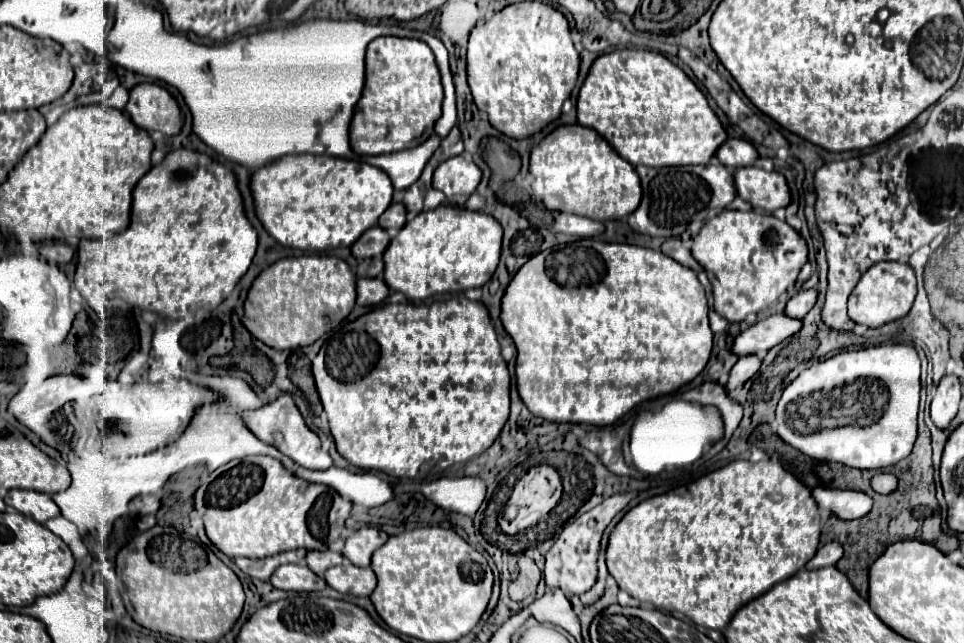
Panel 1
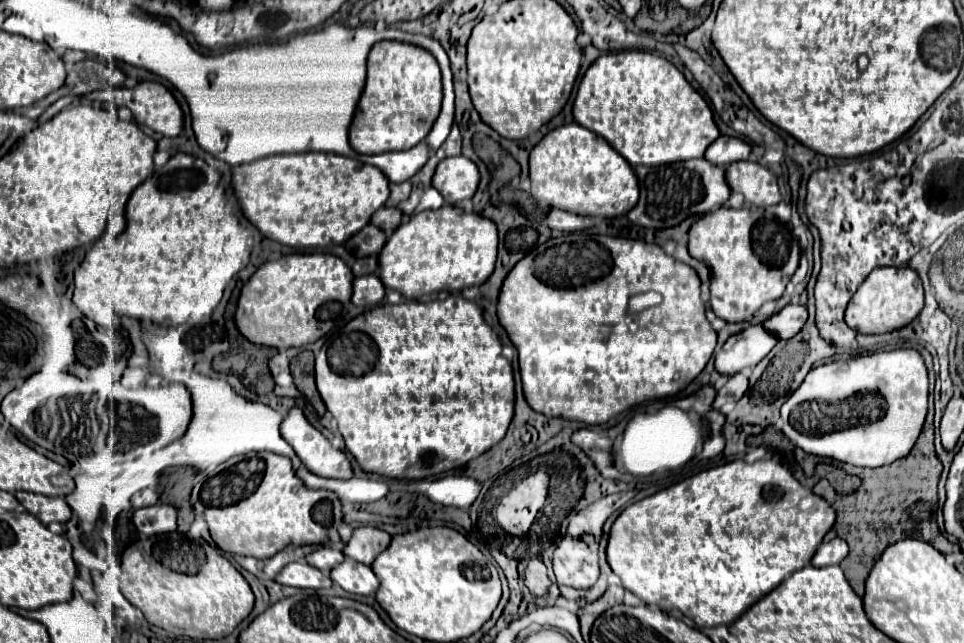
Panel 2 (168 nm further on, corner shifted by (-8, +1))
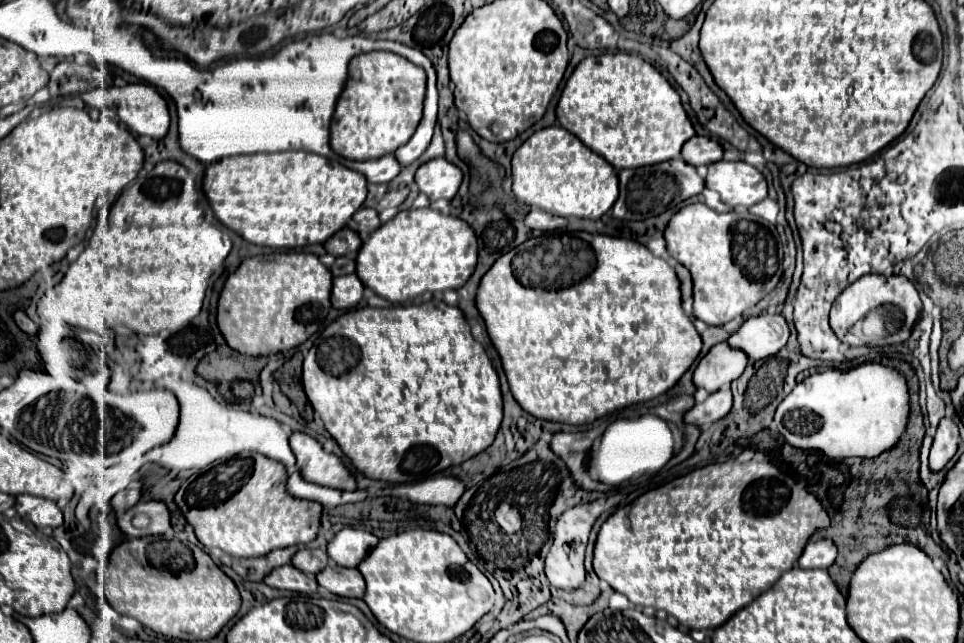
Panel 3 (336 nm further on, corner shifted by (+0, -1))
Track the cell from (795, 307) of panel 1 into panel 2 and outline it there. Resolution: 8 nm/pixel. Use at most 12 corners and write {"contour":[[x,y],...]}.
{"contour":[[789,303],[765,325],[779,339],[793,337],[807,321],[807,307]]}

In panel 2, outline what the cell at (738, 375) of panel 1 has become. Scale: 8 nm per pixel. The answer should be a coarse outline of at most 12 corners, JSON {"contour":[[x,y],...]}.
{"contour":[[745,373],[731,375],[725,387],[717,391],[713,407],[741,399],[747,391]]}

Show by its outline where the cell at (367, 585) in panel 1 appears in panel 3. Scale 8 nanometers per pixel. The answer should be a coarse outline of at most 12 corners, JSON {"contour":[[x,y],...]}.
{"contour":[[327,565],[317,583],[339,597],[363,597],[357,569]]}

